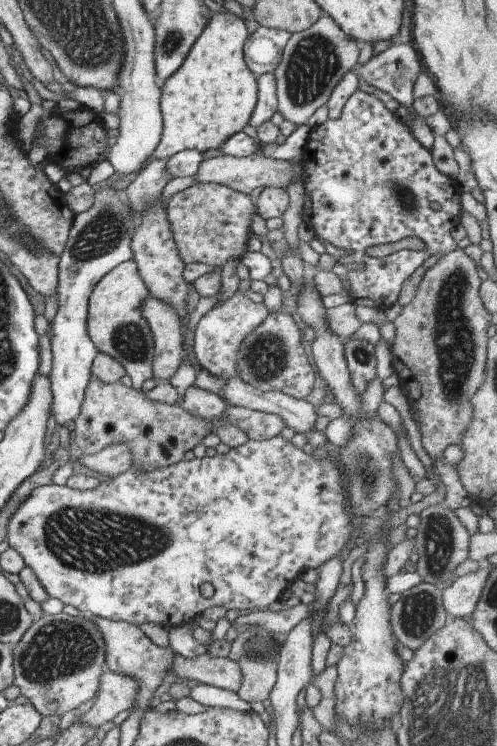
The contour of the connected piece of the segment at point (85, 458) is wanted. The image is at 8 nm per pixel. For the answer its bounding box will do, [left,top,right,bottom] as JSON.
[73,444,131,478]

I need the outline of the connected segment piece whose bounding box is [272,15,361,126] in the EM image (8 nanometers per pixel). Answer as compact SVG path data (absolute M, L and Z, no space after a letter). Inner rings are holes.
M321 15L309 28L290 35L281 60L272 72L276 82L276 111L284 120L296 126L304 125L307 118L327 102L339 80L355 69L360 47L361 44L349 38L329 15Z

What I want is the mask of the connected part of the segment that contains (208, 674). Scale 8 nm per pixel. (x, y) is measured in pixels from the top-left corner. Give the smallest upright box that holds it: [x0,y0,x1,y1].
[167,651,241,693]

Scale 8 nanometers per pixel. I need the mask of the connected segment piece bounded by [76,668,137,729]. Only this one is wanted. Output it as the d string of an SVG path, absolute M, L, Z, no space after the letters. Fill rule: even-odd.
M105 668L101 672L95 701L76 722L96 729L101 724L111 722L119 712L132 709L135 696L137 696L137 682L133 678L113 674L111 670Z

